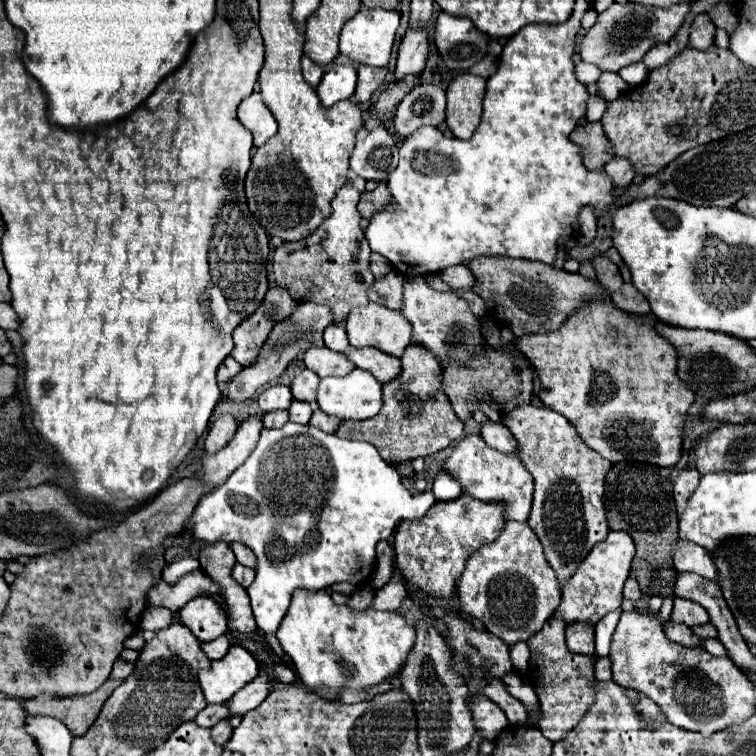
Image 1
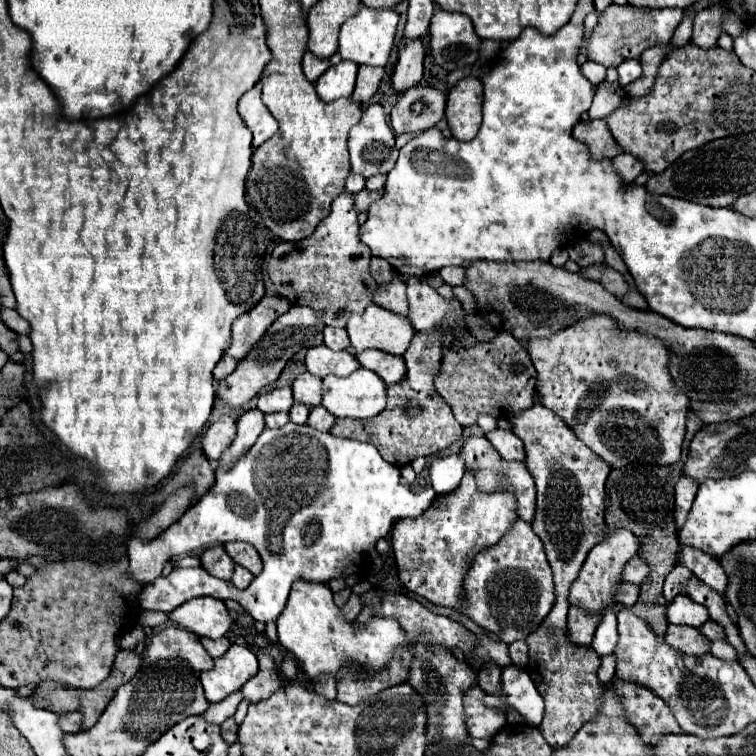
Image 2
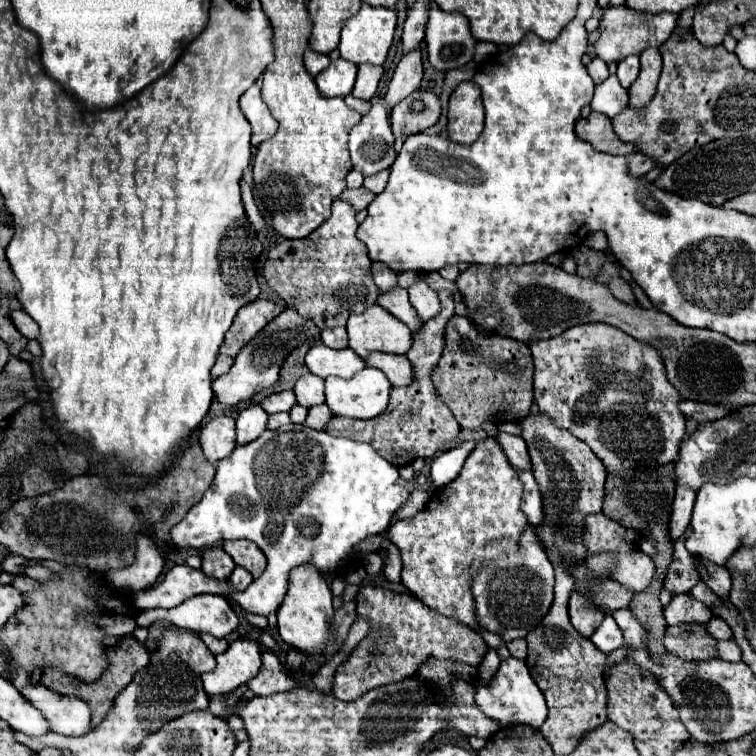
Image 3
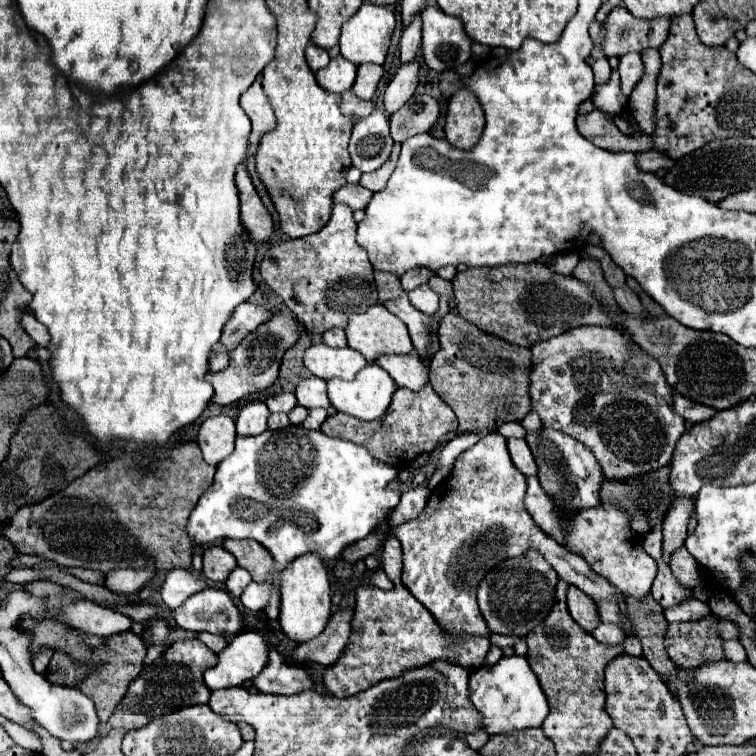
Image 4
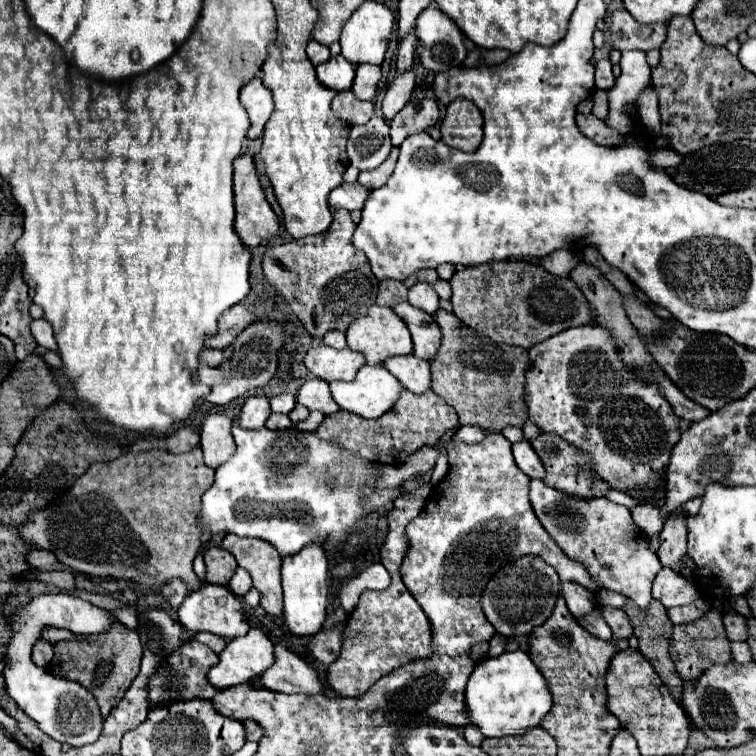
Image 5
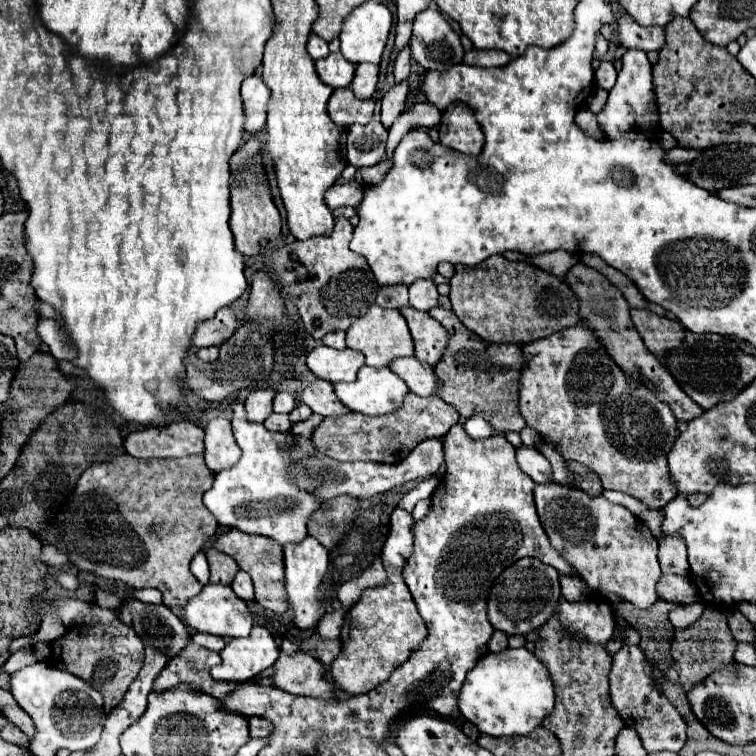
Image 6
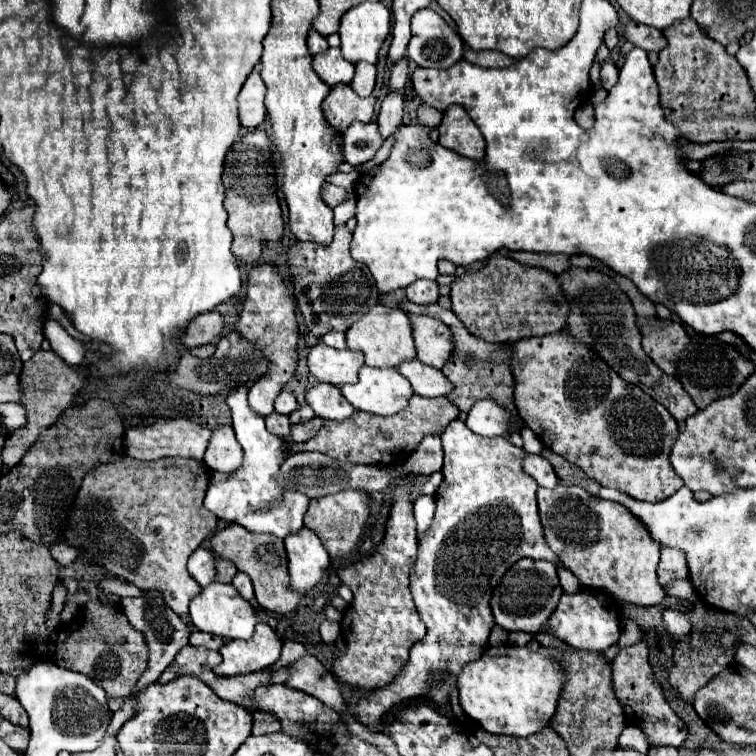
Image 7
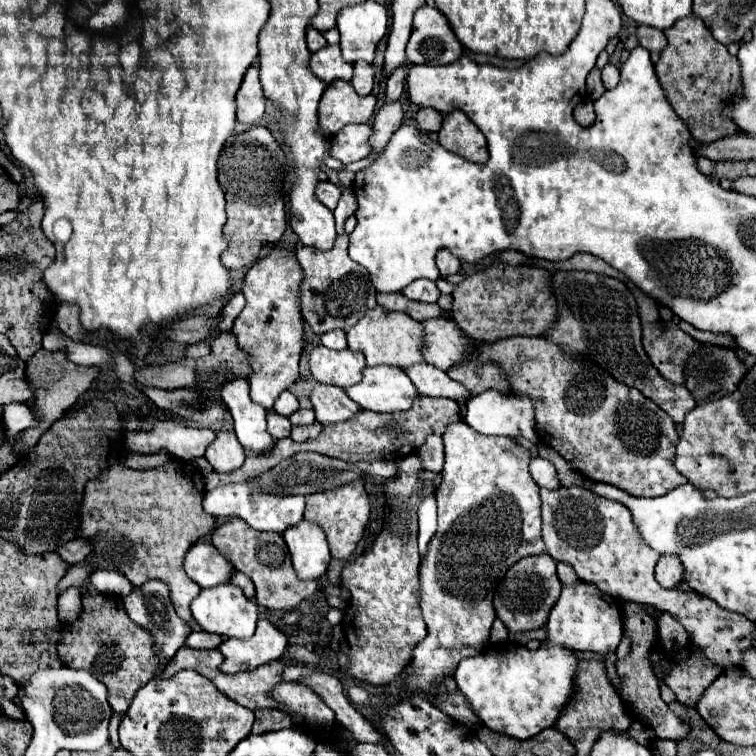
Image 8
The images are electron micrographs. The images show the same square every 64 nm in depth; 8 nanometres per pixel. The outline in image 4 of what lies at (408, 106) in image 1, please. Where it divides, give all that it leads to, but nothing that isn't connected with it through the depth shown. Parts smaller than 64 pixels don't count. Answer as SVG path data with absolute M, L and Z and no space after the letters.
M414 94L404 108L390 116L390 130L394 142L404 142L406 138L428 132L440 116L438 100L424 94Z

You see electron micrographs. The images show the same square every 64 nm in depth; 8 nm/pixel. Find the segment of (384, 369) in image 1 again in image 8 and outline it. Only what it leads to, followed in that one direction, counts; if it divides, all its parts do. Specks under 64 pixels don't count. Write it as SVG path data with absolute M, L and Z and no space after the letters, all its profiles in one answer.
M420 362L406 368L404 372L414 382L420 396L448 396L456 402L462 402L464 398L468 398L468 390L462 384L450 380L448 374L436 366Z

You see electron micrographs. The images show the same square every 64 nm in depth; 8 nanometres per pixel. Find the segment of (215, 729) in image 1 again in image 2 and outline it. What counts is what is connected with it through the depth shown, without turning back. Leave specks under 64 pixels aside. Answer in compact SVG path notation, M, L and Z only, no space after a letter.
M228 718L226 722L222 722L222 724L220 724L220 734L222 734L224 742L234 744L234 742L236 742L236 732L238 732L238 726L236 726L234 718Z

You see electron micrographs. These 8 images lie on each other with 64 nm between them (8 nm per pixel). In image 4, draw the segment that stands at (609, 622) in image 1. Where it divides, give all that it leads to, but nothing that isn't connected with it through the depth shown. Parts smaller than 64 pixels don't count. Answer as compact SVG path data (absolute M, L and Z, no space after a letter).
M600 624L592 636L600 642L600 644L622 644L626 640L626 634L618 628L618 626L610 626L610 624Z

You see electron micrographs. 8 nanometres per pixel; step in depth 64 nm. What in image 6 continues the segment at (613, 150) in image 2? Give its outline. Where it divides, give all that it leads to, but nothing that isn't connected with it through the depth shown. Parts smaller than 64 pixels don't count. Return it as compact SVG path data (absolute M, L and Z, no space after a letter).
M580 110L580 112L576 114L576 124L578 124L578 128L580 128L582 132L586 132L588 136L592 136L592 138L604 138L604 132L602 132L600 124L598 124L596 116L594 116L590 110Z

